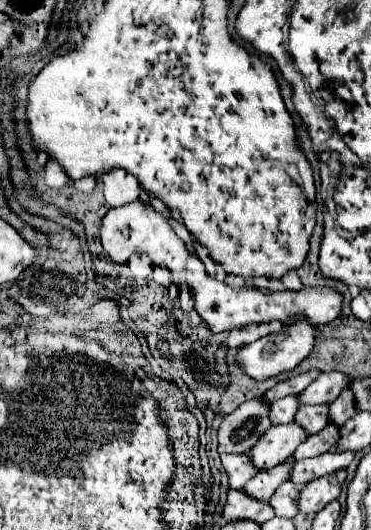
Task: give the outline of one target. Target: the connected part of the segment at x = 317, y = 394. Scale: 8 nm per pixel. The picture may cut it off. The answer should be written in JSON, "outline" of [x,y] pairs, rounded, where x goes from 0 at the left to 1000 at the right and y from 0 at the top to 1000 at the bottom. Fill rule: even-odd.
{"outline":[[[871,702],[801,751],[811,751],[811,762],[881,762],[898,758],[919,736],[941,732],[941,725],[941,713],[919,702]]]}

